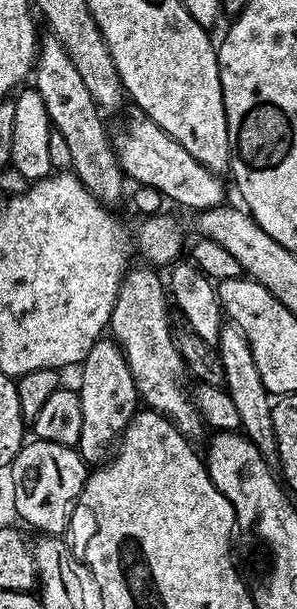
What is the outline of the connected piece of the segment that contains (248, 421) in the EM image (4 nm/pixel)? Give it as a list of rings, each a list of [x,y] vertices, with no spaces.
[[[223,322],[216,350],[220,361],[223,362],[224,390],[230,396],[230,403],[236,405],[236,410],[240,412],[241,434],[245,435],[252,445],[256,445],[256,449],[260,449],[266,460],[277,460],[276,429],[272,425],[274,403],[270,391],[264,389],[264,381],[260,381],[260,369],[256,369],[256,360],[252,357],[248,337],[244,337],[244,333],[236,324]]]

